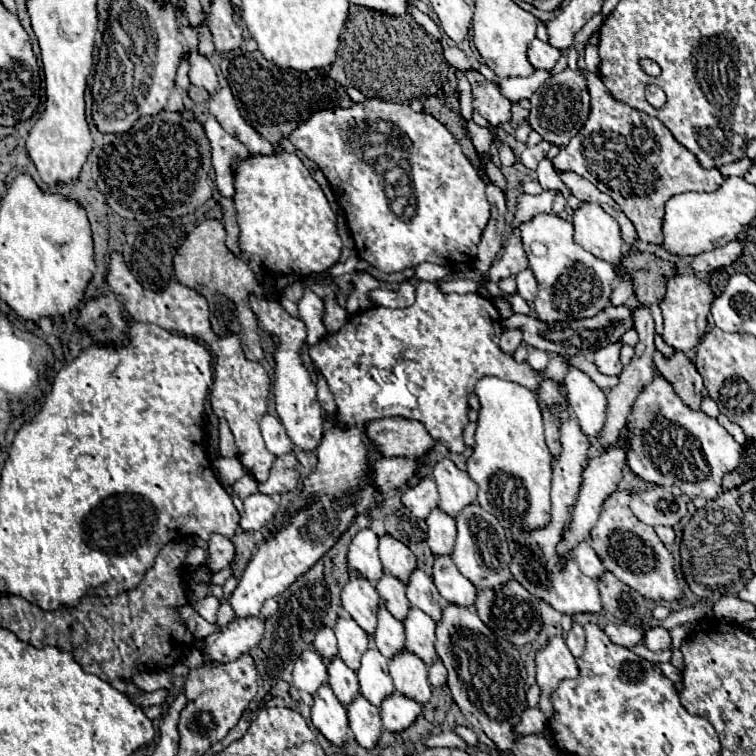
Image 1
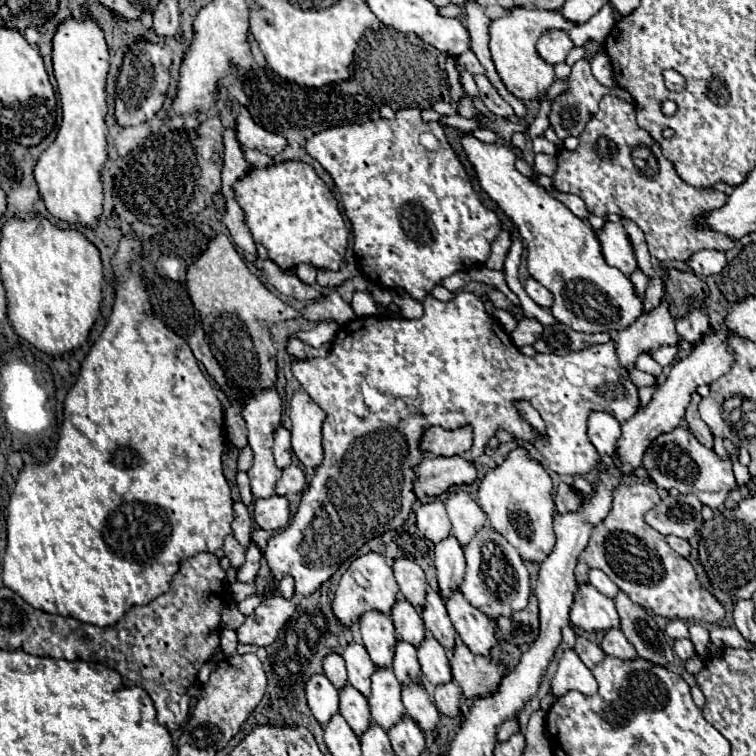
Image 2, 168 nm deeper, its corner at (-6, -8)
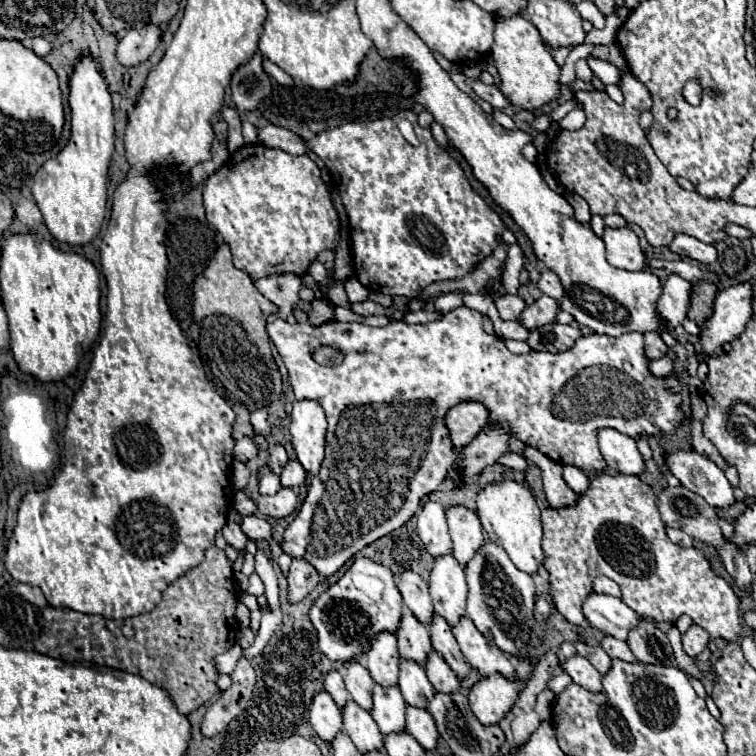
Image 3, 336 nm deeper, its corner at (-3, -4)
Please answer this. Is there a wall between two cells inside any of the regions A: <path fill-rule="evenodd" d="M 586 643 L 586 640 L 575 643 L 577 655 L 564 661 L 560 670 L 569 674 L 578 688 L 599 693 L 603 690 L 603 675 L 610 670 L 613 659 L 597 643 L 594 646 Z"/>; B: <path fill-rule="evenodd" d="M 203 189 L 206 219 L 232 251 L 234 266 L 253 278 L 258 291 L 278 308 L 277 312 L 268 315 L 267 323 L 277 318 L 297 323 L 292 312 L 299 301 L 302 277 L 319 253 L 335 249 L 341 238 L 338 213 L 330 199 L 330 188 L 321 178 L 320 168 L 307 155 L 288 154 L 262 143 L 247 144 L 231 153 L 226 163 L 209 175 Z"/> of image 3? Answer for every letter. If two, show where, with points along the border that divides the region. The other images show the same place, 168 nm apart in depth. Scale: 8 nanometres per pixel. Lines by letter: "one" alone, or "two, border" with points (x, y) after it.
A: two, border (577, 655), (585, 657), (603, 674)
B: two, border (301, 277), (295, 273), (284, 272), (272, 273), (253, 280)

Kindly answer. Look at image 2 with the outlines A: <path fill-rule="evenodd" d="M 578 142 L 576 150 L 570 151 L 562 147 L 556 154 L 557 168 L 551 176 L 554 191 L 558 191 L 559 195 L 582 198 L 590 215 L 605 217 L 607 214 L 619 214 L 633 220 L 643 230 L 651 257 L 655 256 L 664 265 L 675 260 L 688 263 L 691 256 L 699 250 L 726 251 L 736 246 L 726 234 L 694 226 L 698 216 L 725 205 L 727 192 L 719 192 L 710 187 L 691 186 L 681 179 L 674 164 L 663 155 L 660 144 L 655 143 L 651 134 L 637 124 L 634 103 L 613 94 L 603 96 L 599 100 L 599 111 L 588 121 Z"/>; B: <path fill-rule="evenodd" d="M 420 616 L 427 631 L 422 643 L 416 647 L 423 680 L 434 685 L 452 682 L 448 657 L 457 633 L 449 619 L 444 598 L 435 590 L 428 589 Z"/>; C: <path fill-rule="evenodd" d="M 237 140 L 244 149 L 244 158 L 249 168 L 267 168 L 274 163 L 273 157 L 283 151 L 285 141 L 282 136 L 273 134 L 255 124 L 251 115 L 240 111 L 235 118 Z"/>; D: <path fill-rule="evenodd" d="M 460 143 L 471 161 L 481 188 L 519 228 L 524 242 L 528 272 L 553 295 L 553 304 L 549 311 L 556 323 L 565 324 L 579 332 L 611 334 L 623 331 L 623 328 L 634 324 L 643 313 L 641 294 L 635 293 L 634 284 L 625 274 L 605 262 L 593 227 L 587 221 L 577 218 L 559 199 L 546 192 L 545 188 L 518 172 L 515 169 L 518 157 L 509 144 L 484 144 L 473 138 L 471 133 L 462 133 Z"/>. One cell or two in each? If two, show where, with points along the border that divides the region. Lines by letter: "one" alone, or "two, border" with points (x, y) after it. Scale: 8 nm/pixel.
A: one
B: two, border (427, 632), (438, 641), (448, 651)
C: two, border (244, 149), (257, 149), (272, 159)
D: one

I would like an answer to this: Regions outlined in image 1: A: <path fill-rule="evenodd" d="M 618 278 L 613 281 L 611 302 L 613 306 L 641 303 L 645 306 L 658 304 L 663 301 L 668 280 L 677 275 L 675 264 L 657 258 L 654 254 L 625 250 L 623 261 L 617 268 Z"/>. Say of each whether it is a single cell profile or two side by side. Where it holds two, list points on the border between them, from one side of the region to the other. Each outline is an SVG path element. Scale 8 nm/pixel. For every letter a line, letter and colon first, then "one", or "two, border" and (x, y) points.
A: two, border (619, 276), (626, 273), (631, 277), (635, 301)

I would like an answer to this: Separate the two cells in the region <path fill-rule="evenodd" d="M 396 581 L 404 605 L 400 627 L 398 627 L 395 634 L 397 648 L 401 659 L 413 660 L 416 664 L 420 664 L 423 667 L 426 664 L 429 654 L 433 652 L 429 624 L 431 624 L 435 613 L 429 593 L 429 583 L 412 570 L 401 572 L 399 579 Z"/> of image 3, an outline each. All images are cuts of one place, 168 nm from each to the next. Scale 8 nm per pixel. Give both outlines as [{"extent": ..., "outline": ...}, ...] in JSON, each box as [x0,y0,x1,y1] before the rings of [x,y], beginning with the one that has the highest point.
[{"extent":[396,570,435,624],"outline":[[[412,570],[401,572],[396,581],[403,598],[403,605],[410,609],[419,622],[431,624],[435,613],[429,593],[429,583]]]},{"extent":[395,606,433,667],"outline":[[[404,606],[395,636],[401,659],[413,660],[423,667],[433,652],[429,625],[419,622],[410,609]]]}]

